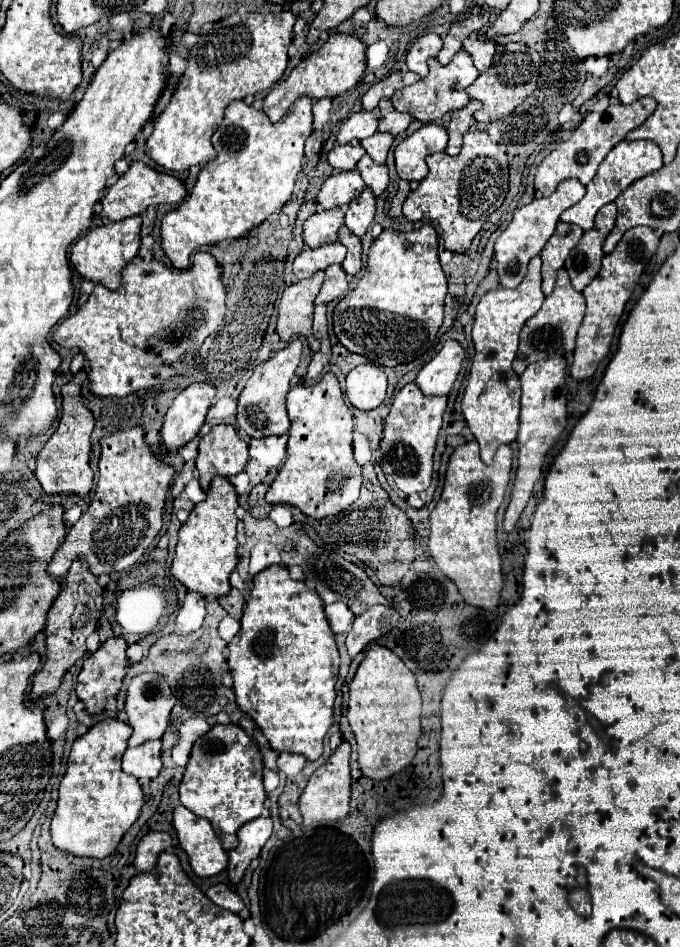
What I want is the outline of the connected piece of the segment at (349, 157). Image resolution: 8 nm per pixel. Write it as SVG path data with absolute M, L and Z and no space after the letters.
M353 140L343 146L335 144L335 148L327 154L327 158L335 170L353 170L363 154L365 154L365 150L359 144L359 140Z

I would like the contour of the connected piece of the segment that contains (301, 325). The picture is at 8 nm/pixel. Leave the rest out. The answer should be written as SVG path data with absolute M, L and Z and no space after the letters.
M315 272L309 280L299 280L283 290L277 316L277 334L281 340L291 342L297 336L305 336L311 350L319 350L319 340L313 336L313 300L321 290L323 272Z

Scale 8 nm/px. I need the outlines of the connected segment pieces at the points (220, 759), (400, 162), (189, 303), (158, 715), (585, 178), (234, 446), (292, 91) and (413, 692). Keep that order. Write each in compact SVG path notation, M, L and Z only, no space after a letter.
M215 724L193 744L179 796L183 806L213 824L223 848L233 850L237 846L237 830L249 820L259 818L265 808L267 794L263 790L261 750L257 742L237 724Z
M425 124L419 130L415 130L411 136L399 142L395 148L395 164L397 174L403 180L417 180L421 182L429 168L425 164L427 154L443 152L447 146L447 130L437 124Z
M197 252L197 254L193 256L191 266L189 266L189 268L183 268L183 270L167 268L167 266L165 266L163 262L159 262L159 260L147 262L147 260L143 260L143 258L137 256L135 260L131 260L131 262L123 268L123 280L121 280L121 286L119 286L117 290L109 290L109 288L105 288L103 284L95 284L95 290L93 290L93 294L89 296L89 300L87 300L71 318L65 318L65 320L63 320L63 324L55 330L53 338L55 338L57 344L67 346L67 348L79 348L79 350L87 356L87 360L89 360L89 364L91 364L89 390L91 390L95 396L125 398L125 396L129 396L131 392L157 386L157 384L165 382L167 378L177 376L187 364L191 364L191 360L195 358L197 350L201 348L201 342L203 342L209 334L213 334L213 332L217 330L217 326L223 322L223 316L225 316L225 294L227 294L227 288L225 288L225 284L223 284L223 280L221 280L221 268L219 268L219 264L215 262L215 258L213 258L209 252Z
M147 672L147 674L139 674L131 680L129 688L127 688L127 700L125 700L125 712L129 716L129 726L133 728L133 734L129 738L129 746L139 746L147 740L155 740L161 738L167 730L169 724L169 714L171 708L175 706L175 696L165 680L165 676L159 676L155 672Z
M639 98L629 106L617 104L617 106L609 106L605 112L591 112L585 116L585 120L579 124L579 128L571 134L569 140L561 142L537 168L535 174L535 190L543 196L551 196L557 188L559 182L567 180L567 178L577 178L581 184L587 184L599 164L603 162L603 158L609 154L609 150L619 144L621 140L625 140L627 132L631 132L633 128L641 126L655 110L657 102L653 98Z
M217 424L199 440L197 472L203 490L209 490L213 476L231 476L245 468L249 460L247 442L229 424Z
M331 34L327 38L327 42L317 52L303 58L289 72L289 76L285 80L281 80L281 84L275 84L269 90L269 94L263 102L263 112L267 116L271 116L271 122L277 122L289 110L289 106L301 96L309 96L313 100L319 100L319 98L325 98L325 96L335 98L343 92L347 92L353 84L357 84L361 80L361 76L367 68L365 48L367 46L355 34Z
M373 644L367 650L363 662L359 664L355 678L349 684L349 706L347 706L347 720L357 740L357 754L359 754L357 760L361 772L367 778L385 780L411 764L417 752L417 738L421 736L419 718L421 718L421 694L417 688L415 674L403 664L403 660L395 652L391 652L385 646Z

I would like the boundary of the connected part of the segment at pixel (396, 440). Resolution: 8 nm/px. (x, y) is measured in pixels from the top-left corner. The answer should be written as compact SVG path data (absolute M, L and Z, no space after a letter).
M411 382L399 390L393 400L391 412L383 426L381 454L383 454L383 472L403 494L421 492L431 484L433 474L433 452L437 434L441 430L441 418L447 406L445 396L423 396L421 390Z

